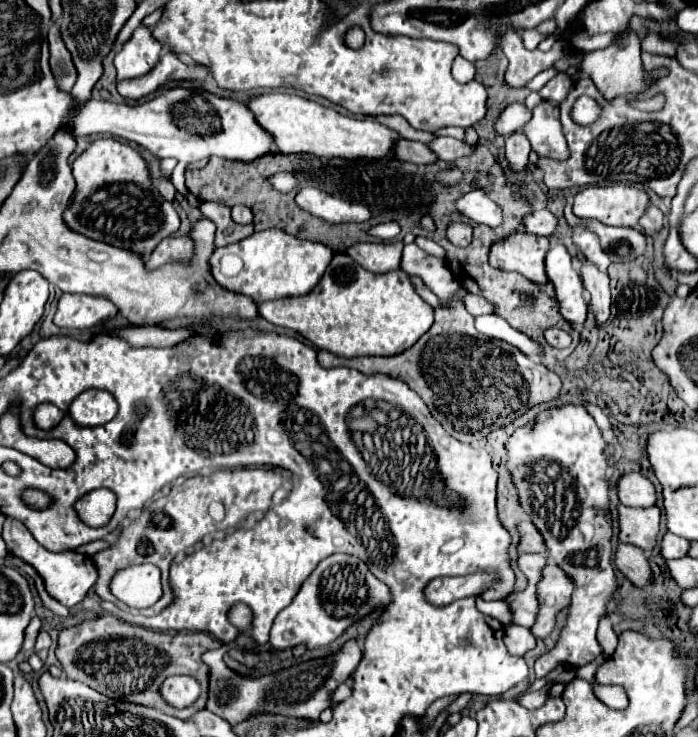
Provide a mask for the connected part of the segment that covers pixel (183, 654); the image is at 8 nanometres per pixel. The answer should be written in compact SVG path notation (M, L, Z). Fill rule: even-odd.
M107 614L63 630L59 634L57 660L61 662L67 678L79 680L105 696L113 696L115 700L125 700L125 702L151 704L153 708L163 710L165 714L187 720L197 710L205 708L207 702L209 668L205 668L201 654L211 650L211 646L221 646L221 642L205 632L161 634L121 622L115 616ZM173 674L193 676L201 684L201 696L195 700L195 704L191 704L185 710L177 710L171 704L167 704L159 692L163 680Z

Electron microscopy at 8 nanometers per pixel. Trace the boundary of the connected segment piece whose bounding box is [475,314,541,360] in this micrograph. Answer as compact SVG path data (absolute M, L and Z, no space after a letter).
M495 314L477 316L475 318L475 328L477 328L477 332L481 332L485 336L491 336L491 338L497 338L497 340L503 340L503 342L519 348L521 352L535 356L535 360L539 360L539 354L541 354L539 344L533 342L531 338L527 338L525 334L521 334L519 330L511 328L503 318L499 318Z

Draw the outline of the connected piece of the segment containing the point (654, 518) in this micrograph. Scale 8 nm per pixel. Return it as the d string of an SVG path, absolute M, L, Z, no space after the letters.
M619 504L617 512L619 512L619 540L651 552L659 532L661 520L659 508L657 506L629 508Z

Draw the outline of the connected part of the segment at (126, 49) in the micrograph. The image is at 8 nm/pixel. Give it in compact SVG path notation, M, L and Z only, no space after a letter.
M139 26L131 38L123 44L123 50L115 56L115 68L117 68L117 80L125 78L137 78L149 72L157 60L161 58L163 46L159 40L153 38L151 28Z

